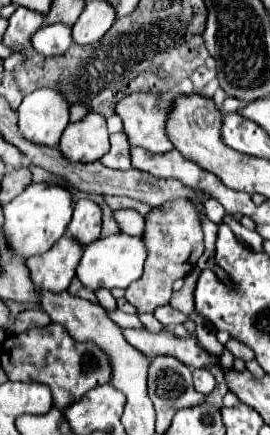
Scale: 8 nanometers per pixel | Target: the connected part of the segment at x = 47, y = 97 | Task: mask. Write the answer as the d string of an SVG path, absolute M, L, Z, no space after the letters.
M38 88L18 106L18 128L28 142L56 146L68 126L68 102L52 88Z

